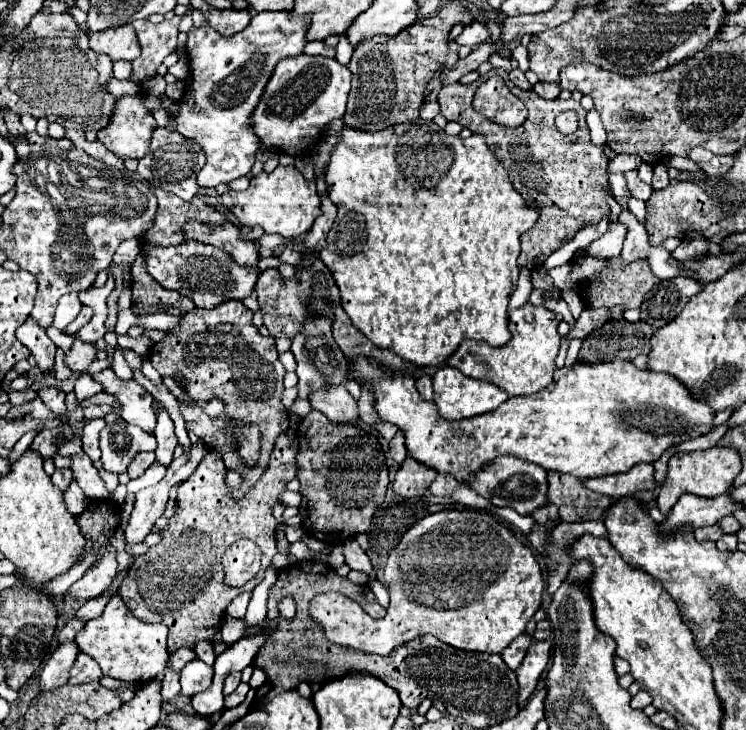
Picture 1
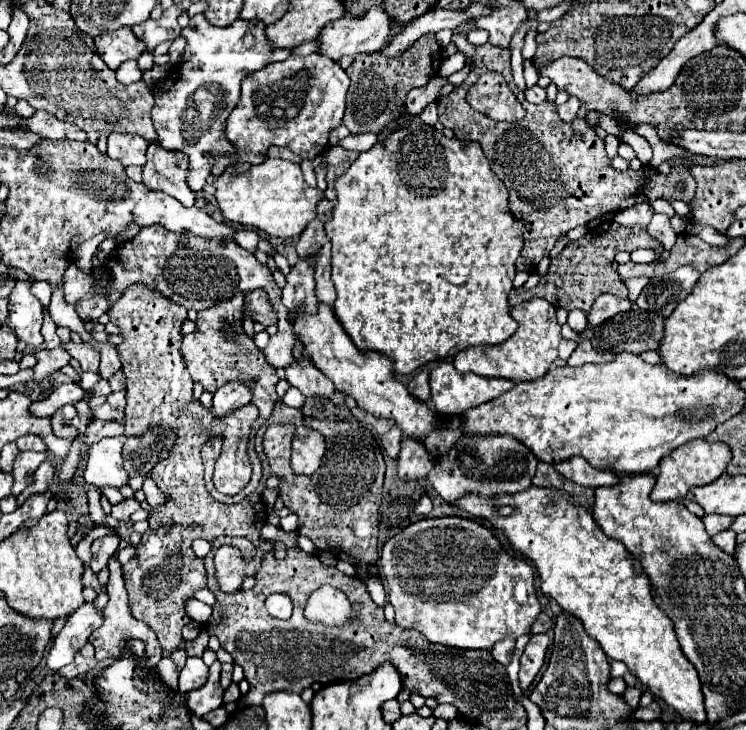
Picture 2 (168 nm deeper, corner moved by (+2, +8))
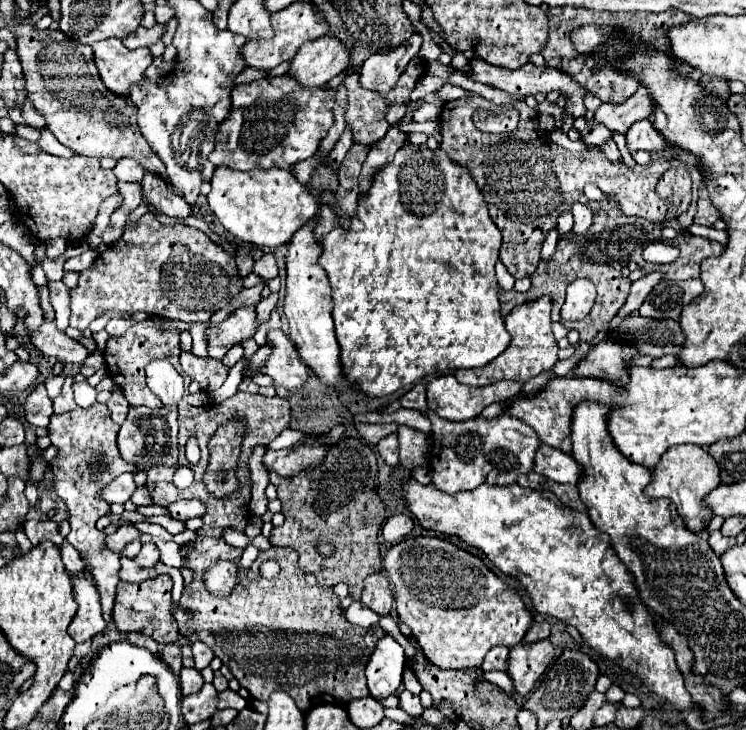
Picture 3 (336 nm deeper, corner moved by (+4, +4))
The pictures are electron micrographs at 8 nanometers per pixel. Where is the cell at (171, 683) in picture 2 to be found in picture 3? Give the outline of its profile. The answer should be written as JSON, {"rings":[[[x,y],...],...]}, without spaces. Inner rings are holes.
{"rings":[[[179,644],[163,646],[161,648],[161,658],[167,662],[167,666],[173,670],[175,676],[181,672],[181,648],[179,648]]]}

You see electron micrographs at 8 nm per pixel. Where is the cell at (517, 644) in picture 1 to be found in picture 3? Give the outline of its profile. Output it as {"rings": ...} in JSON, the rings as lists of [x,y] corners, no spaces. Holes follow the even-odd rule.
{"rings":[[[493,646],[493,650],[489,650],[489,654],[485,654],[481,668],[485,672],[487,670],[507,670],[507,656],[509,656],[507,646]]]}

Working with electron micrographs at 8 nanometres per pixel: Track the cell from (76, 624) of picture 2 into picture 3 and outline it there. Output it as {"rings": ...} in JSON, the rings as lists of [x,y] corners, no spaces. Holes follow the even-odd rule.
{"rings":[[[83,572],[73,576],[73,594],[75,594],[75,602],[79,604],[79,608],[77,608],[73,622],[69,624],[69,634],[75,642],[85,642],[105,630],[99,594],[93,582],[89,582]]]}

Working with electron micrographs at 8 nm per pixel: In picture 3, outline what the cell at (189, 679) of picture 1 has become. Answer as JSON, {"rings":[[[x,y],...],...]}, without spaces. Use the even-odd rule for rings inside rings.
{"rings":[[[183,668],[179,674],[179,684],[181,684],[181,692],[185,696],[189,696],[189,694],[195,694],[201,690],[203,678],[195,668]]]}

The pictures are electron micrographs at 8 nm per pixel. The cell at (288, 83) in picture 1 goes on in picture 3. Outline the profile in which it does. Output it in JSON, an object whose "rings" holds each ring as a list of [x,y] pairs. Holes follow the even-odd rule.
{"rings":[[[287,76],[263,78],[251,84],[241,84],[231,90],[231,112],[225,122],[221,122],[215,134],[215,150],[209,154],[209,160],[215,166],[227,166],[241,172],[253,168],[285,168],[291,170],[297,162],[303,162],[319,150],[319,142],[327,136],[327,130],[333,126],[333,110],[335,106],[335,90],[327,88],[303,88],[295,80]]]}

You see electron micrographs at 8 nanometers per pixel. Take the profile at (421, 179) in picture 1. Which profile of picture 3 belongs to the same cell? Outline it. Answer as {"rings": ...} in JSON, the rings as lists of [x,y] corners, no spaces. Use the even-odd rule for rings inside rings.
{"rings":[[[405,144],[391,164],[377,172],[373,178],[371,190],[359,200],[357,214],[351,218],[349,232],[341,228],[333,228],[325,238],[325,250],[319,258],[319,264],[329,276],[331,282],[331,298],[333,298],[333,320],[335,320],[335,334],[341,348],[341,368],[351,384],[353,390],[369,396],[369,398],[385,398],[393,392],[401,390],[403,386],[413,384],[415,380],[431,374],[447,374],[459,368],[479,368],[489,364],[497,358],[511,342],[509,332],[505,330],[503,318],[499,314],[499,298],[497,298],[497,278],[495,278],[495,264],[499,260],[501,248],[501,232],[493,224],[487,212],[487,204],[483,200],[481,190],[477,188],[475,180],[469,176],[469,170],[451,162],[443,150],[431,150],[427,146]]]}

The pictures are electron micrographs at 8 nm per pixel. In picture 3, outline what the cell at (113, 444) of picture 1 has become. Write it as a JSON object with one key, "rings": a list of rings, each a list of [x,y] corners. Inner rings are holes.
{"rings":[[[123,474],[123,476],[117,476],[103,492],[101,492],[101,496],[103,496],[103,500],[107,500],[109,504],[125,504],[129,498],[131,498],[131,494],[135,492],[135,480],[133,480],[133,474]]]}

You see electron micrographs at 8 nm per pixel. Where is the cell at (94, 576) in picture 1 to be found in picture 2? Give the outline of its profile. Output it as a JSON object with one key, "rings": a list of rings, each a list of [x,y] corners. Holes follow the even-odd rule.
{"rings":[[[107,534],[103,538],[97,538],[91,546],[93,550],[93,560],[91,560],[91,570],[97,574],[101,568],[107,566],[109,558],[113,552],[117,552],[117,546],[119,546],[119,536],[113,536],[113,534]]]}

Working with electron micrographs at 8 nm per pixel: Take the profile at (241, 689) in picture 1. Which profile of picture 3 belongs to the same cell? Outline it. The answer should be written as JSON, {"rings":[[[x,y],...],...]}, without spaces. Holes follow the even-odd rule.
{"rings":[[[223,690],[219,692],[219,702],[217,702],[217,710],[223,710],[223,708],[235,708],[235,710],[243,710],[247,706],[247,702],[237,694],[237,692],[231,692],[231,690]]]}

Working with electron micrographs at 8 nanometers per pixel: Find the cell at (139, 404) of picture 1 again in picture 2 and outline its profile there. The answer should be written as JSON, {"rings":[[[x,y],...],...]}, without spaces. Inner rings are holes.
{"rings":[[[69,342],[69,344],[63,344],[63,348],[81,364],[85,372],[99,372],[99,352],[93,350],[89,344]]]}

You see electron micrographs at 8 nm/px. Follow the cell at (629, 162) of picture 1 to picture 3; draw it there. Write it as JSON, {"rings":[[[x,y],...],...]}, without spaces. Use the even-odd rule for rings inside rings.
{"rings":[[[641,120],[637,124],[633,124],[627,132],[627,146],[629,146],[629,152],[635,152],[635,150],[665,150],[665,146],[669,144],[651,124],[651,120]]]}

